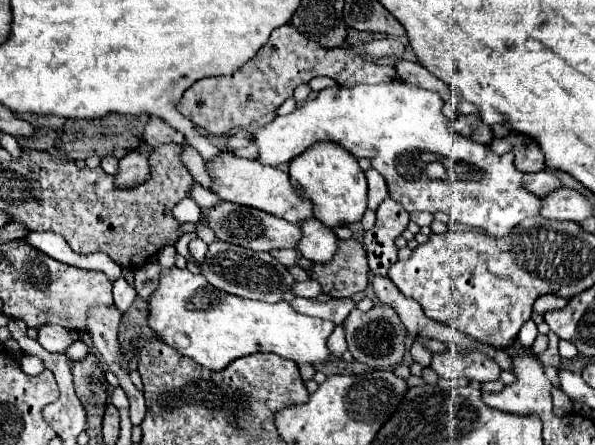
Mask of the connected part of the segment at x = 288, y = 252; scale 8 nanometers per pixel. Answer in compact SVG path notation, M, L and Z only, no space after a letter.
M281 249L281 251L269 251L279 263L283 263L285 267L293 267L297 261L297 251L295 249Z

